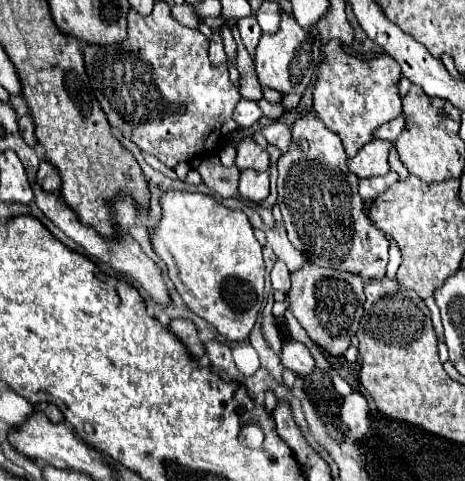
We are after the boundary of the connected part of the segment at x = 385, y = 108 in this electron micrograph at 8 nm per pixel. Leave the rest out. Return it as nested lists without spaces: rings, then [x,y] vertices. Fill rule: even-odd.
[[[337,41],[325,45],[319,79],[313,87],[313,107],[327,129],[339,135],[349,159],[353,159],[365,143],[373,141],[377,127],[401,115],[403,101],[399,95],[399,79],[399,63],[387,53],[369,61],[361,61],[345,53],[341,45],[337,45]]]

